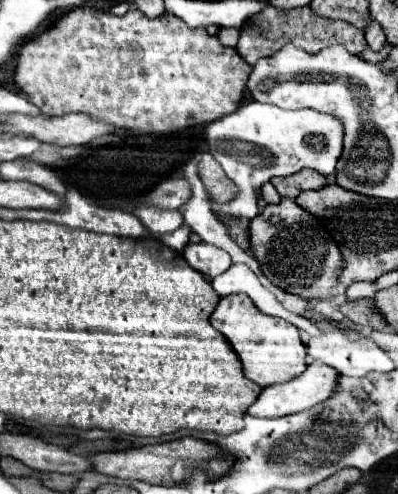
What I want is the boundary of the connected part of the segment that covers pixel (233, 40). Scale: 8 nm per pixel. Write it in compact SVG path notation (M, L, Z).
M221 28L217 36L219 36L221 44L233 48L233 46L237 44L237 40L239 40L239 30L237 30L237 28Z

